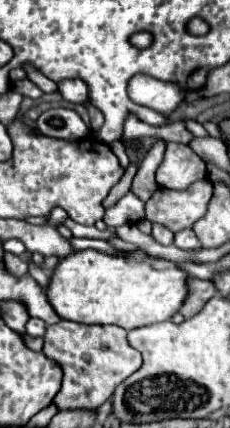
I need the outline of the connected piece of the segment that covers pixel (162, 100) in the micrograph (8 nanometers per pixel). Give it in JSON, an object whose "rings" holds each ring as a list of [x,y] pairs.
{"rings":[[[136,75],[132,77],[128,85],[128,95],[132,101],[152,107],[164,115],[170,115],[168,111],[174,111],[178,103],[184,99],[186,91],[178,83],[170,81],[158,81],[148,75]]]}

